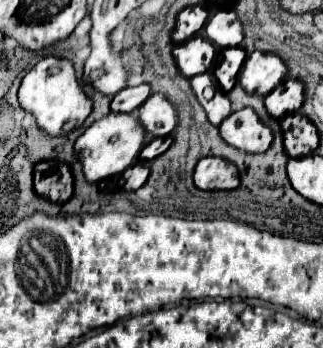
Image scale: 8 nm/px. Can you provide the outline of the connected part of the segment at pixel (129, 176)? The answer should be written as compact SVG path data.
M133 164L131 168L127 168L127 170L123 172L123 178L125 178L125 186L123 186L123 188L135 192L135 190L139 190L139 188L145 184L147 176L149 176L149 166Z

